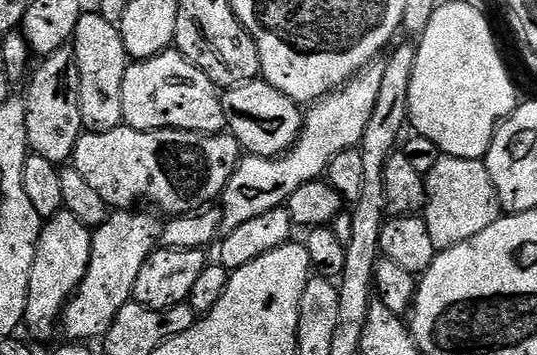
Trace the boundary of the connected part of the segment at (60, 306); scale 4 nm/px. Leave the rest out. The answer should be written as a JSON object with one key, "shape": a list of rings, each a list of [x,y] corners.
{"shape":[[[61,210],[53,218],[47,219],[40,228],[40,243],[36,246],[34,256],[34,268],[30,276],[30,288],[28,289],[28,299],[26,300],[26,312],[24,313],[23,325],[28,326],[28,330],[36,338],[48,338],[52,333],[57,333],[58,323],[61,321],[64,307],[76,293],[76,289],[82,284],[82,280],[88,271],[90,256],[92,255],[92,235],[93,231],[78,216],[71,214],[69,210]]]}

